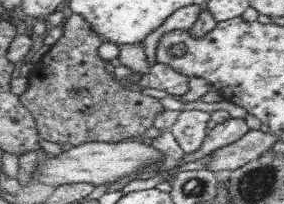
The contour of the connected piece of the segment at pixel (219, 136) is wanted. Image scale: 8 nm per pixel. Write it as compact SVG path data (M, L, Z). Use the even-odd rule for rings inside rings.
M229 118L223 123L217 124L213 129L208 131L207 137L203 140L203 144L199 151L193 154L186 153L182 165L195 162L197 159L210 155L212 151L230 145L231 142L237 141L239 137L245 135L245 132L249 130L243 118Z

